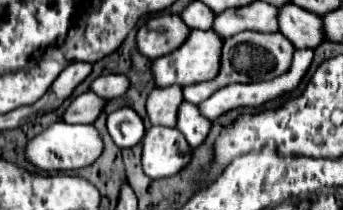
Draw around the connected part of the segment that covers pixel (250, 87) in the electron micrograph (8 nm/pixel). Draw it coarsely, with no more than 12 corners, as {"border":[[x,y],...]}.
{"border":[[296,50],[290,72],[252,84],[230,84],[200,104],[210,120],[294,92],[312,50]]}

